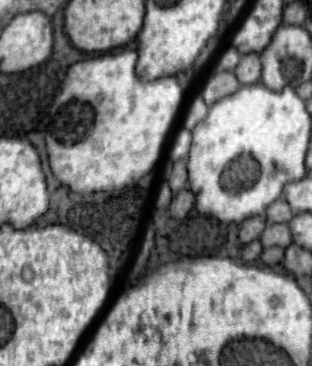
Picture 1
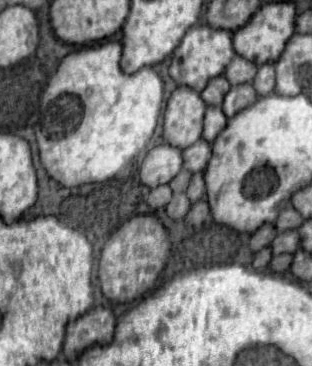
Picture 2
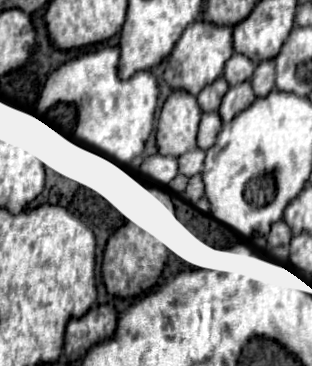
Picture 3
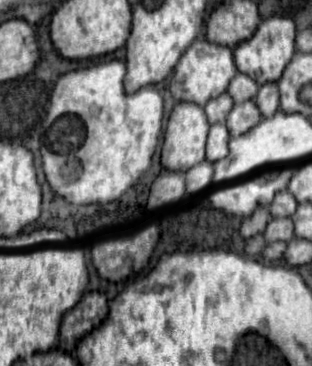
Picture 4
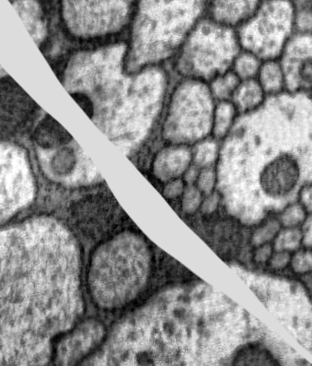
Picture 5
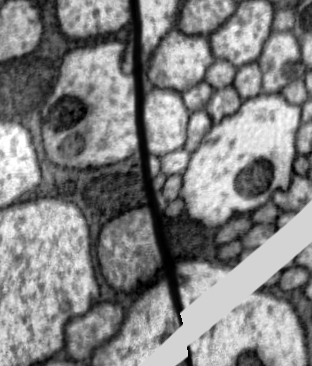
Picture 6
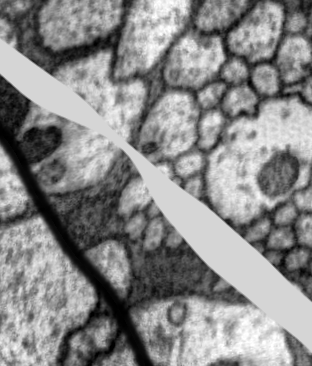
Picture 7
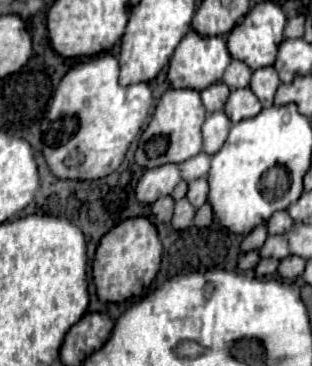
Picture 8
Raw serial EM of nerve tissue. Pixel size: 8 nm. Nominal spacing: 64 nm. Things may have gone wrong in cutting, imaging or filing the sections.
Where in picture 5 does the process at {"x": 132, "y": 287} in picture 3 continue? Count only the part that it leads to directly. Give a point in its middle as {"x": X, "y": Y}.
{"x": 118, "y": 272}

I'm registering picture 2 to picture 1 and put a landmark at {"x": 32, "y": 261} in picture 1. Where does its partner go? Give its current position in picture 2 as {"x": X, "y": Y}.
{"x": 21, "y": 255}

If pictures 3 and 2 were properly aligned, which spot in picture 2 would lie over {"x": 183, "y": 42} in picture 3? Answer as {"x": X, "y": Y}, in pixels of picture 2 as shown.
{"x": 184, "y": 44}

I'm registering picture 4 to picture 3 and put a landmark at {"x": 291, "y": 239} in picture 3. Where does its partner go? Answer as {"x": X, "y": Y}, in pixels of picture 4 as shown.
{"x": 297, "y": 209}

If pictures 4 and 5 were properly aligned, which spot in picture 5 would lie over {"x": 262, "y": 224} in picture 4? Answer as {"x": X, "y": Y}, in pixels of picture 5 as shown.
{"x": 271, "y": 233}

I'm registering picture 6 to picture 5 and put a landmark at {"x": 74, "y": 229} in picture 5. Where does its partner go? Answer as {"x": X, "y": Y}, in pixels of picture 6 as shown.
{"x": 81, "y": 209}

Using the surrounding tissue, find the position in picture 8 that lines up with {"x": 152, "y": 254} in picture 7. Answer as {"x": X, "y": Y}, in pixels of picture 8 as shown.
{"x": 181, "y": 231}

